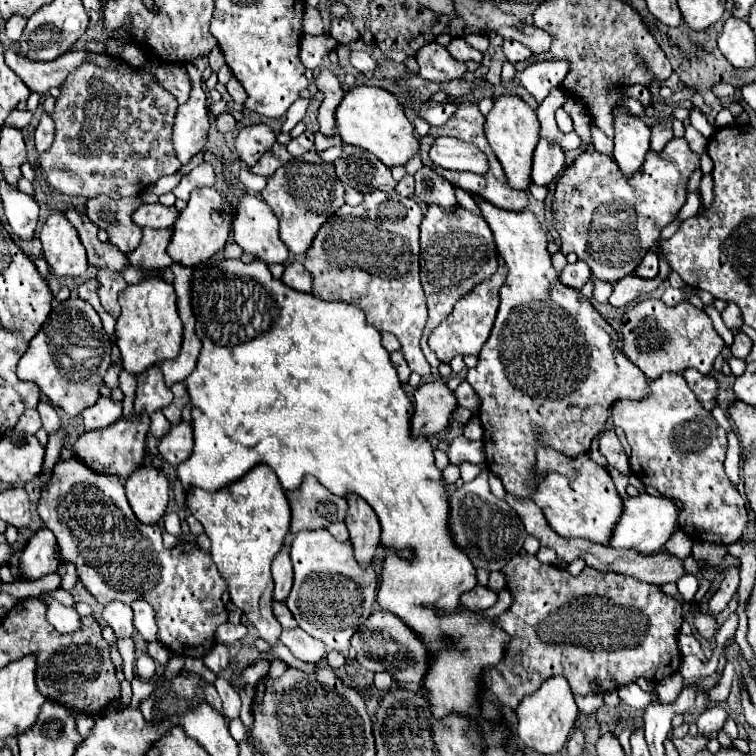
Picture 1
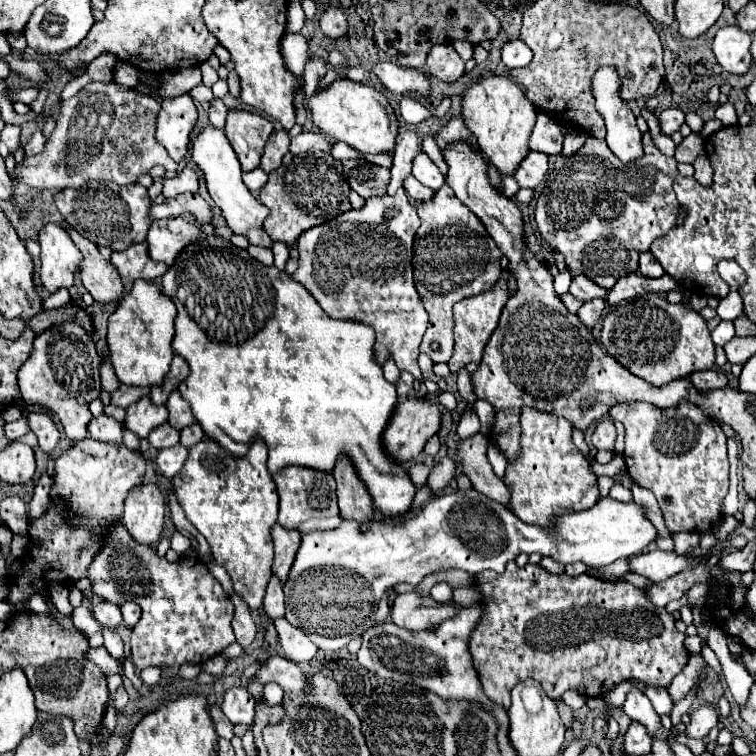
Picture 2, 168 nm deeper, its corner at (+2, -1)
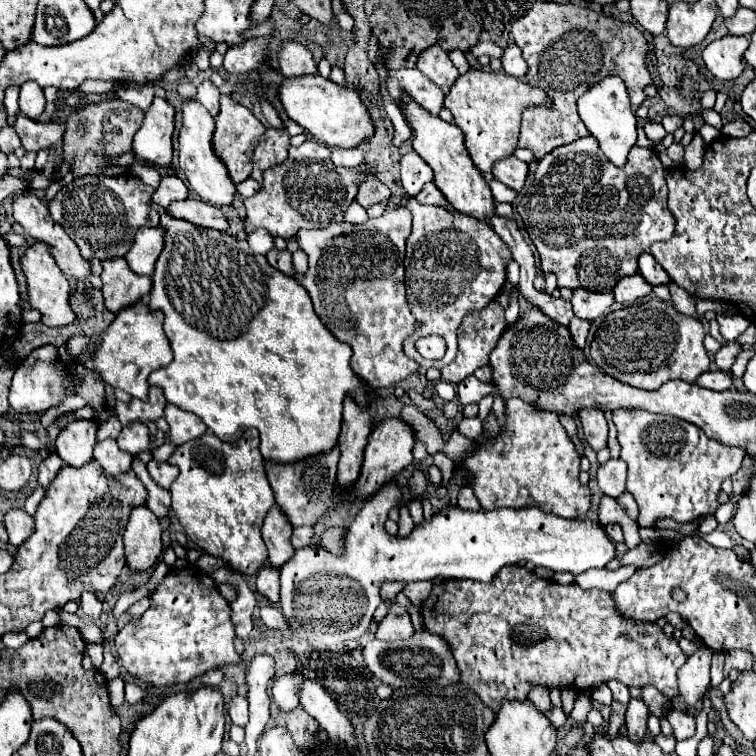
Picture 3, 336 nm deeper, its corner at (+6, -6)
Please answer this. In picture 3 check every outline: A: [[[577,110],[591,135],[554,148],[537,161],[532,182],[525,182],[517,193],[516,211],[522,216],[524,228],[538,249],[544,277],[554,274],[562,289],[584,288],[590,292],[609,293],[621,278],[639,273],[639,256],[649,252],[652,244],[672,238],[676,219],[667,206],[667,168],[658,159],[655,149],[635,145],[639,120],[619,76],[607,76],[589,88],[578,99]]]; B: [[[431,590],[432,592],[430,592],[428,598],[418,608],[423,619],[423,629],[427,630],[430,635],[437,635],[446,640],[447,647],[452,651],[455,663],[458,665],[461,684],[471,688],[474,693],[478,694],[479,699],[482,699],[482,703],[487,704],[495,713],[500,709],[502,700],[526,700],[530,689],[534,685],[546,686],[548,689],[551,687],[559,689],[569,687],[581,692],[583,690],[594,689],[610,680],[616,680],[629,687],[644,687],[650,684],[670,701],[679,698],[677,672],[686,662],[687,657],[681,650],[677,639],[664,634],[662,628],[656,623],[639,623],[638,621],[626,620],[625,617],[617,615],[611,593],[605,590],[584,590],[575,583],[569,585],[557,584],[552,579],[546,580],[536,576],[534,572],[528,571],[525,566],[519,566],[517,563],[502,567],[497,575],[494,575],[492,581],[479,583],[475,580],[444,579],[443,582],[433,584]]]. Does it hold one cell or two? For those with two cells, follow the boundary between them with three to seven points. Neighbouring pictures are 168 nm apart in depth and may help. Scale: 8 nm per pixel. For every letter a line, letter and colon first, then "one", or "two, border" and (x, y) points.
A: two, border (590, 135), (616, 166), (625, 162), (634, 144)
B: one

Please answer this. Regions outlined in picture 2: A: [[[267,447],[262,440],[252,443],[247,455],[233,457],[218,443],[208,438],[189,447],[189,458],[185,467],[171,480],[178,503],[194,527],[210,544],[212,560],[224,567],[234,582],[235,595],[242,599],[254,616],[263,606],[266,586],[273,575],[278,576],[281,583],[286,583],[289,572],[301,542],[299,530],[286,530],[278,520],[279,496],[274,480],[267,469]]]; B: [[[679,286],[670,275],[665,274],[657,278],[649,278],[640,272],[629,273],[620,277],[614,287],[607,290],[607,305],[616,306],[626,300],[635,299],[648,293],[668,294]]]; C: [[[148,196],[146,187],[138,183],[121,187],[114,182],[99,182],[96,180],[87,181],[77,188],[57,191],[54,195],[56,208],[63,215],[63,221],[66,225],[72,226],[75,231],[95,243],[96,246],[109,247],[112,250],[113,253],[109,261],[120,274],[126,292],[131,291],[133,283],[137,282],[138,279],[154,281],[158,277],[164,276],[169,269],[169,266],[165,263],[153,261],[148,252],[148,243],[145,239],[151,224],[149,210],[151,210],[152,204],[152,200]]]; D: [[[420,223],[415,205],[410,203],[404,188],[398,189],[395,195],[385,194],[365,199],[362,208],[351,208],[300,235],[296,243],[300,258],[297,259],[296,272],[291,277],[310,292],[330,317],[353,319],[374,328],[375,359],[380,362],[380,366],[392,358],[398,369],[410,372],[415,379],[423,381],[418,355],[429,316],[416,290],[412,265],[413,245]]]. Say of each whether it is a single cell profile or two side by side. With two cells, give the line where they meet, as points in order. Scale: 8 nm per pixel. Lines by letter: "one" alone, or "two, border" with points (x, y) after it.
A: two, border (276, 521), (270, 531), (273, 550), (271, 571), (273, 573)
B: one
C: two, border (144, 239), (142, 242), (134, 243), (122, 250), (112, 251)
D: one

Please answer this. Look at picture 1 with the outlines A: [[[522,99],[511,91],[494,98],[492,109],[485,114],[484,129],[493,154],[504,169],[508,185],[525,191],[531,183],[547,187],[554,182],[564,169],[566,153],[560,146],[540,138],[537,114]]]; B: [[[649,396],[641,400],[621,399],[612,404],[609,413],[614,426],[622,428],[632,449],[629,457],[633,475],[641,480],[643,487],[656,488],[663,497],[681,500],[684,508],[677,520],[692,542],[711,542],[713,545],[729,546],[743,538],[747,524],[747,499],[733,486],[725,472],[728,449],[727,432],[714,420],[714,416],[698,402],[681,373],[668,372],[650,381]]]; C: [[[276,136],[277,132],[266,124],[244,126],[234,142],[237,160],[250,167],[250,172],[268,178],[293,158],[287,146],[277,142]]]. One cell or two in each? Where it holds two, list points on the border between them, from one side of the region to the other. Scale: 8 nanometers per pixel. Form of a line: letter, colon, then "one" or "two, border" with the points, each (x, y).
A: two, border (541, 139), (536, 144), (532, 153), (529, 173), (529, 180), (531, 182)
B: one
C: two, border (276, 140), (262, 155), (250, 168)

